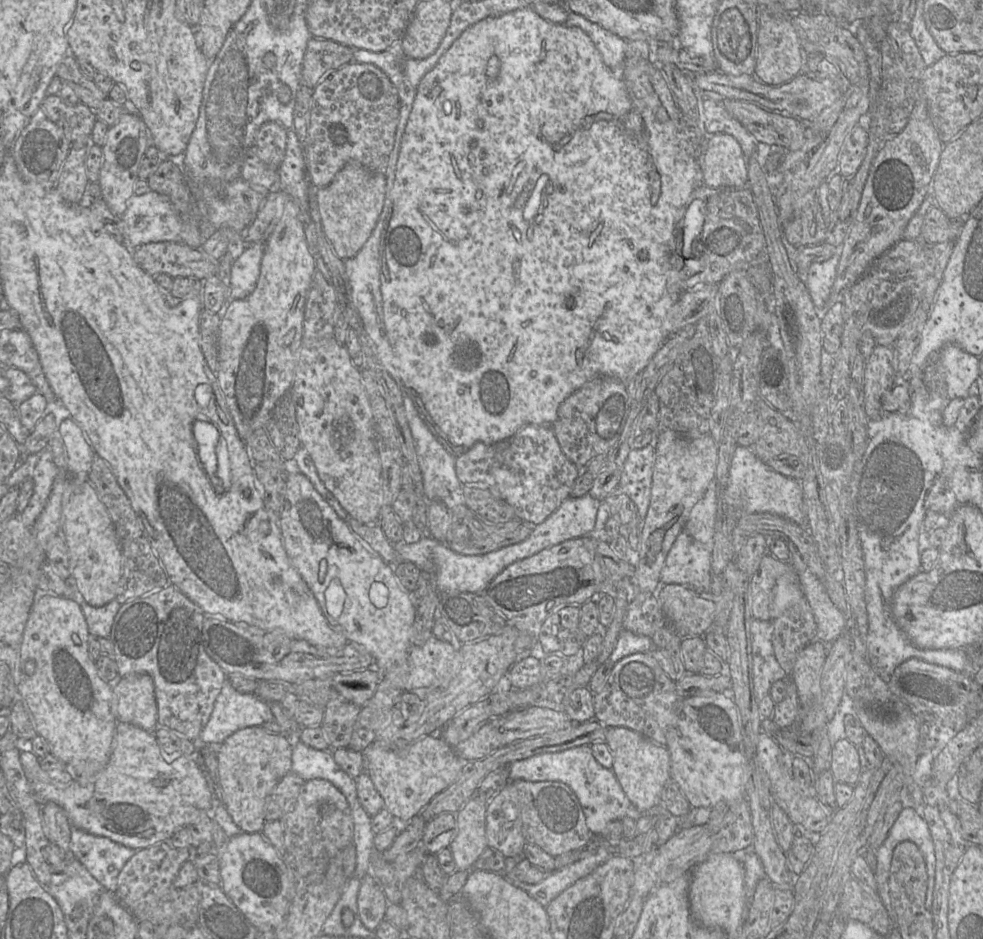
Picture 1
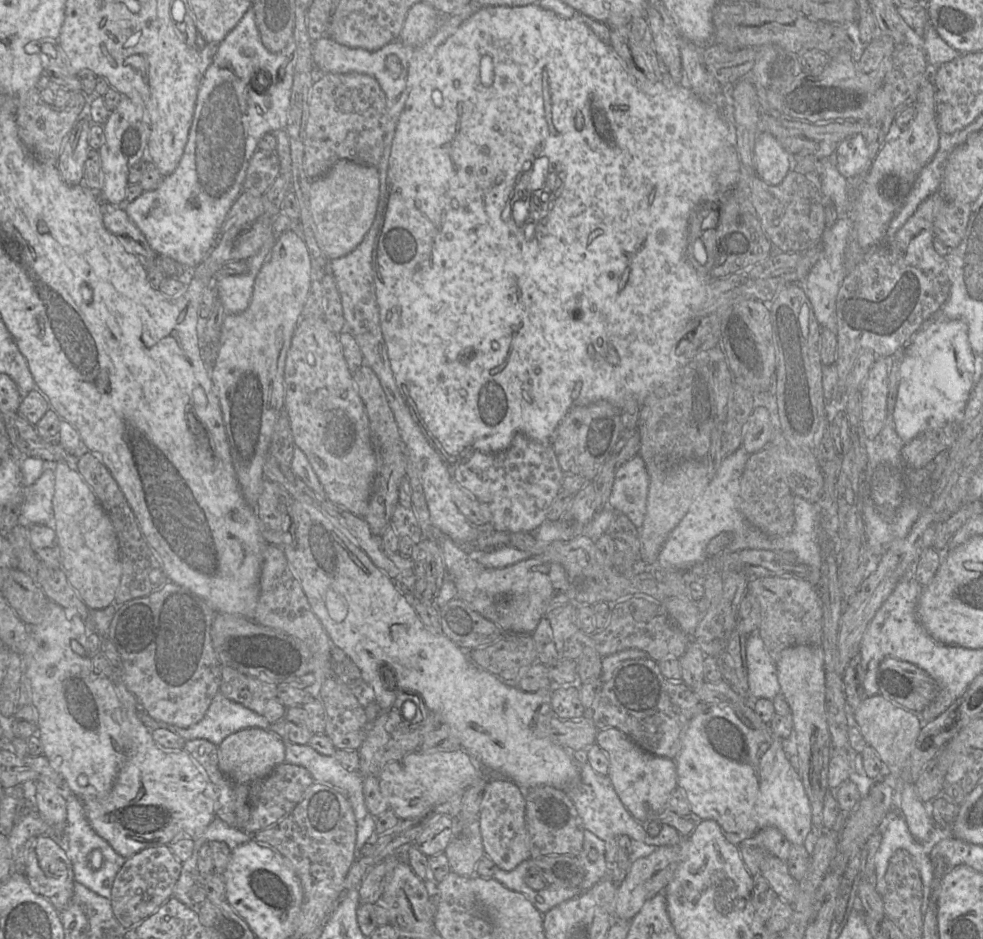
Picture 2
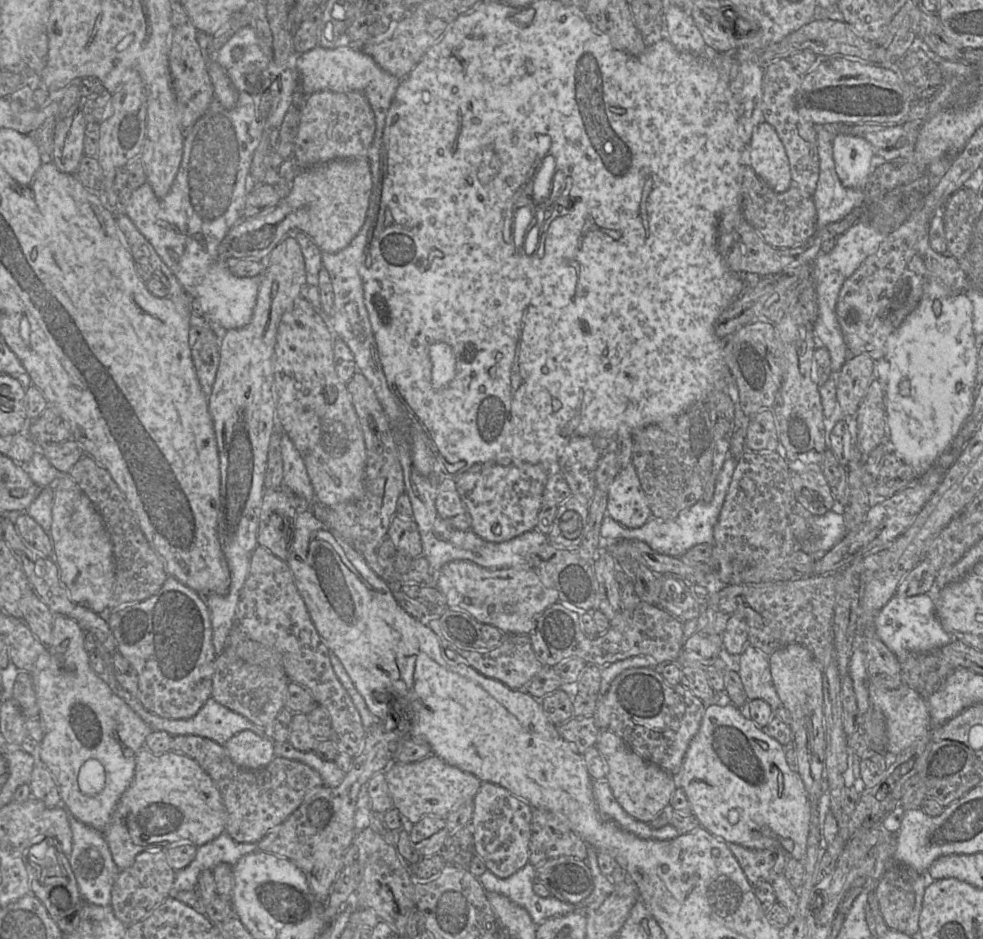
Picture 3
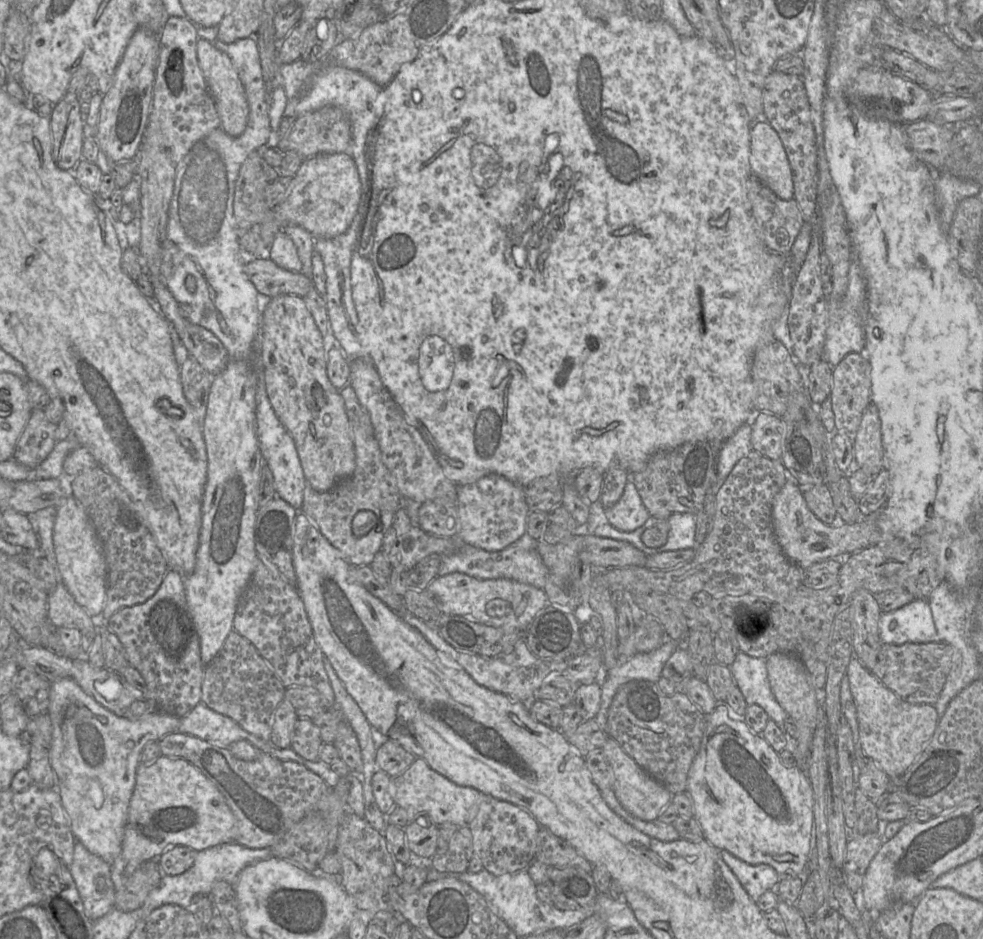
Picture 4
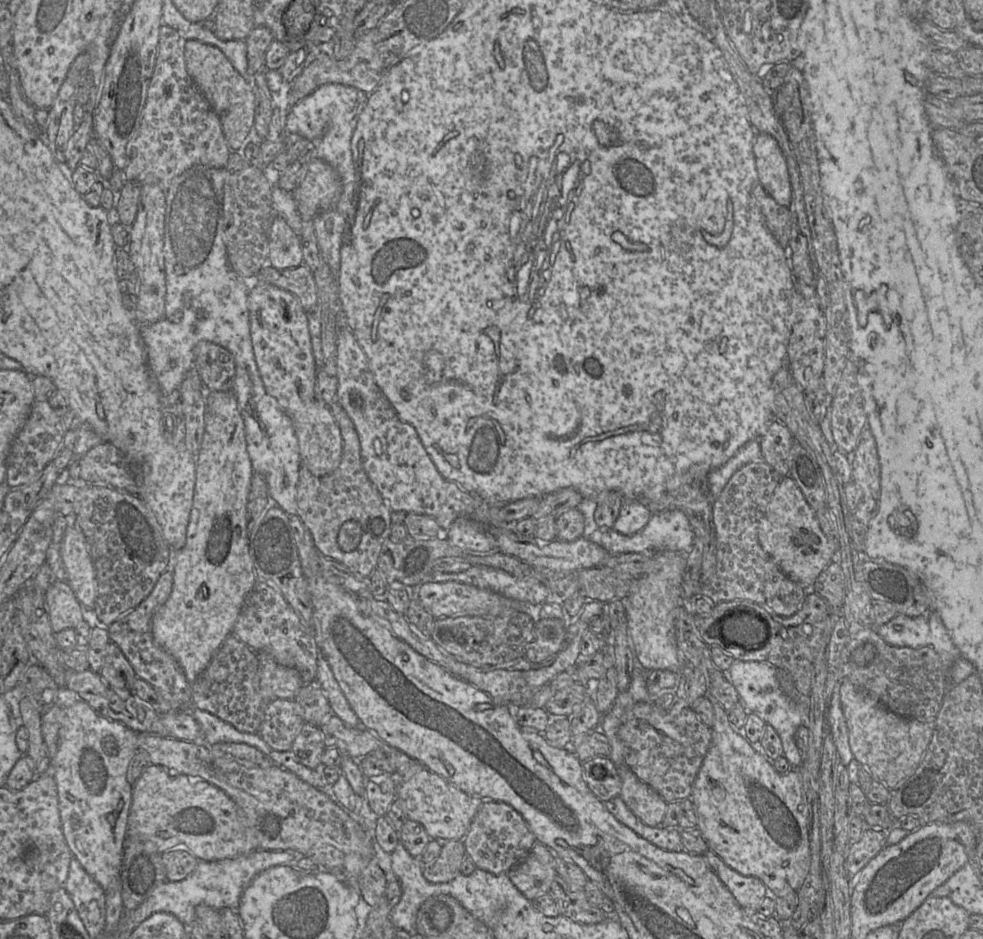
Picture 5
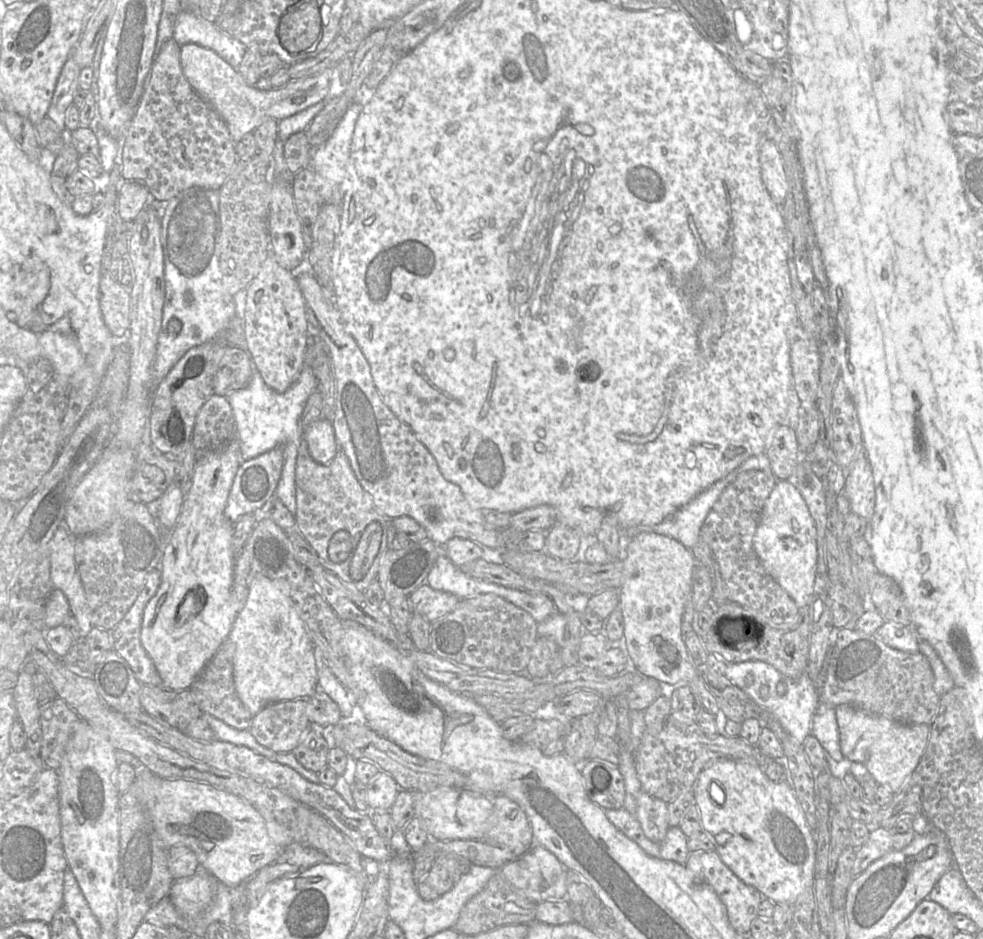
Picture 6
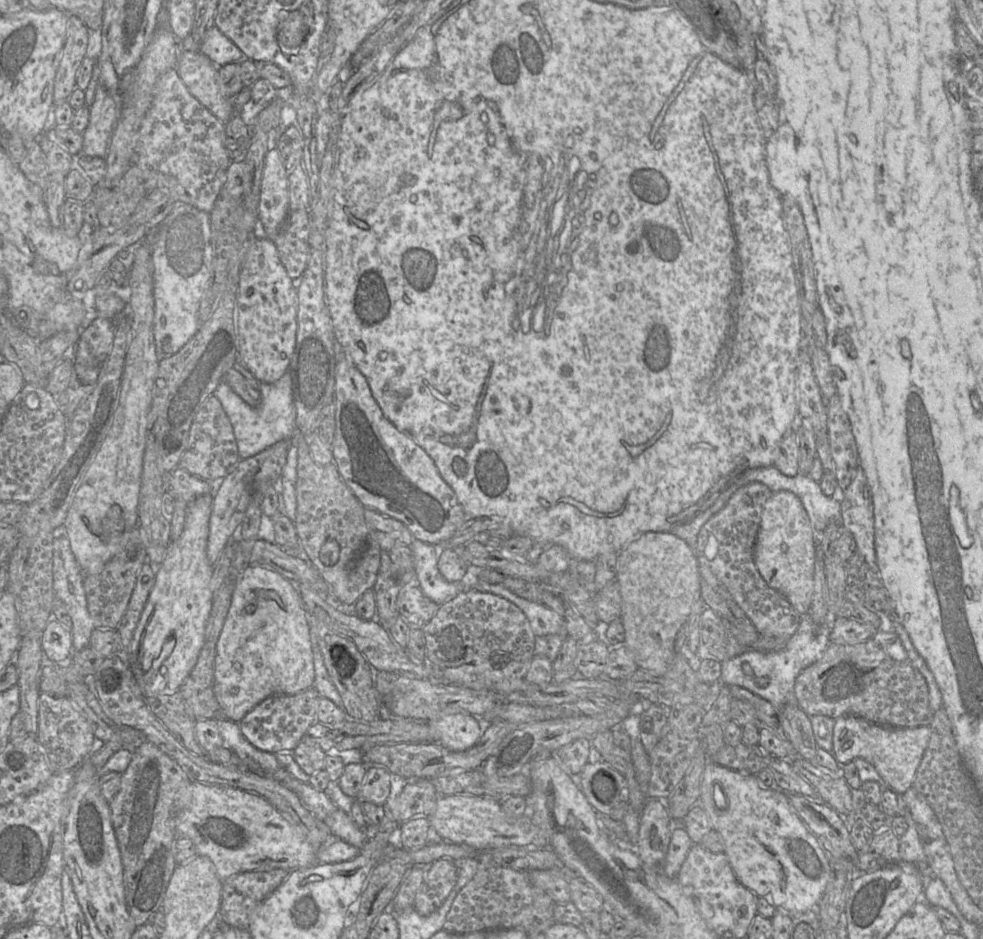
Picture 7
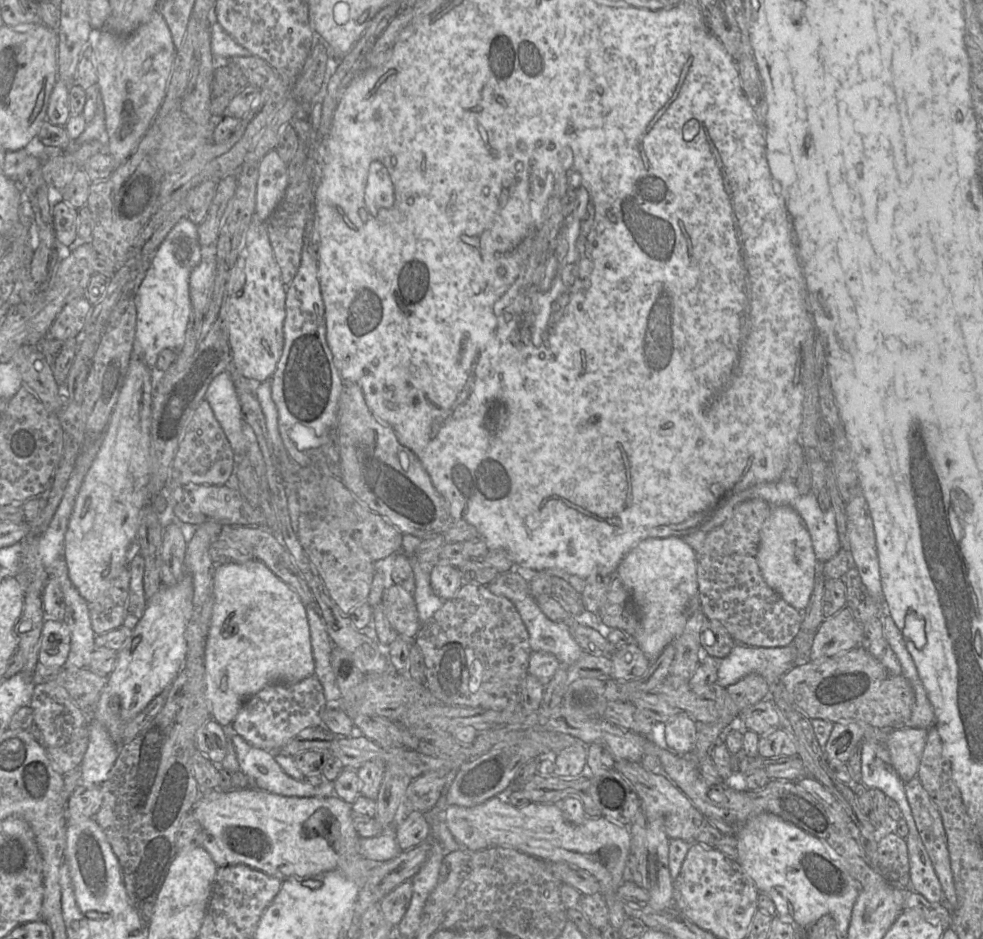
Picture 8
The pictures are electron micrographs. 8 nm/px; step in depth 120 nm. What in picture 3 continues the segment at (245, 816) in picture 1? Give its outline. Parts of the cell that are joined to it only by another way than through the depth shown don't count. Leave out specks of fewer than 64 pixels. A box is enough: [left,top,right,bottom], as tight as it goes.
[224,730,275,770]

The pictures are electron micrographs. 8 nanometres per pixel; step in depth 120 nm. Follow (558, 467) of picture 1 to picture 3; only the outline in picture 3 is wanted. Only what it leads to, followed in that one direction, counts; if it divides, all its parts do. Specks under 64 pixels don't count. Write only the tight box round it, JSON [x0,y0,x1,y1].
[455,463,551,543]

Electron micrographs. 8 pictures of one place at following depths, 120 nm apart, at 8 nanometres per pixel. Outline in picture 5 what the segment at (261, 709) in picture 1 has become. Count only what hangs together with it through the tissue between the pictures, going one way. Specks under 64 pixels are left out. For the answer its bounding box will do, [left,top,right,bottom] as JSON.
[188,705,272,756]

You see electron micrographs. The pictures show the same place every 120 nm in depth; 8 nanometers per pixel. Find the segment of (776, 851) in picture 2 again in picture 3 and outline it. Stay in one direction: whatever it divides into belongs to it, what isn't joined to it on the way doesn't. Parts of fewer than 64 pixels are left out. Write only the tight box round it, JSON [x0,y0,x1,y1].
[726,843,790,886]

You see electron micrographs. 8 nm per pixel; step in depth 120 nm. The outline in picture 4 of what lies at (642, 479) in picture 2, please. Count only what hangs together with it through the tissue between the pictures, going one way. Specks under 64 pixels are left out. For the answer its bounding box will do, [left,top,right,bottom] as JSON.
[605,477,650,531]

